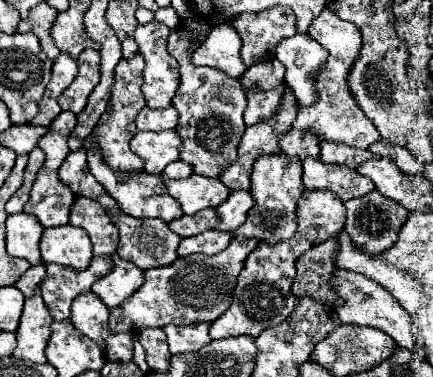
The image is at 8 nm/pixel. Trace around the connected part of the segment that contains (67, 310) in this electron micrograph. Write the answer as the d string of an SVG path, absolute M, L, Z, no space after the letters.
M93 257L89 269L77 271L71 267L47 263L47 277L41 287L41 295L51 309L55 321L71 317L71 303L79 293L91 291L95 279L103 277L111 269L111 257Z

